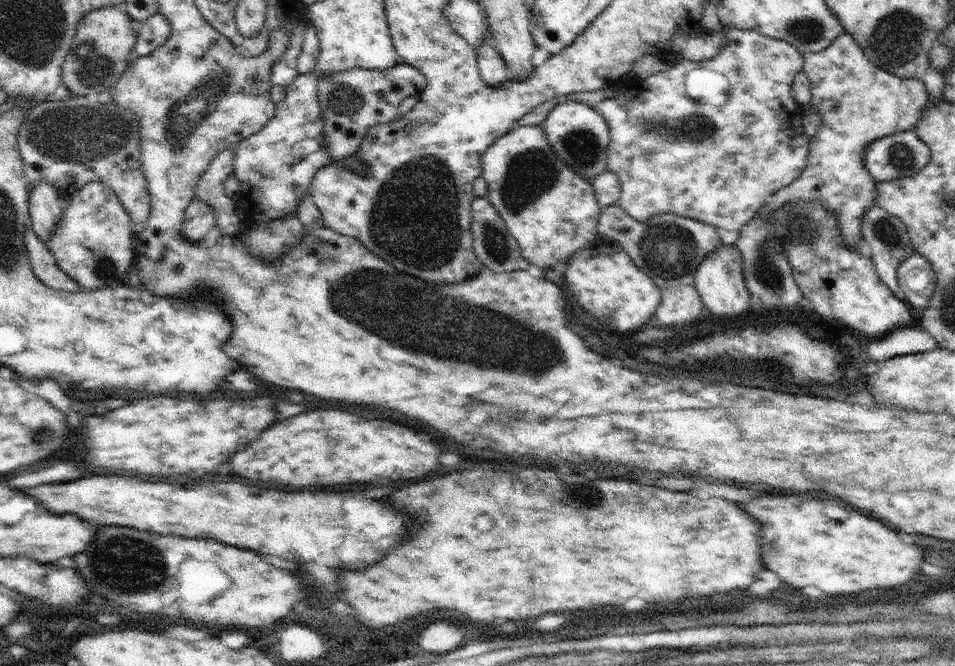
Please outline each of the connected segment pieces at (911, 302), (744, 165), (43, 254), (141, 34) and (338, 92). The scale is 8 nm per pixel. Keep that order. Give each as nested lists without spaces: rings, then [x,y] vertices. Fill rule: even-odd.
[[[918,253],[911,254],[897,268],[897,279],[910,308],[923,310],[934,290],[935,274],[926,258]]]
[[[724,28],[724,34],[727,36],[727,45],[712,60],[702,62],[698,58],[687,59],[671,67],[666,72],[641,80],[639,85],[631,89],[632,95],[630,102],[628,102],[628,118],[626,118],[626,100],[608,99],[599,105],[598,112],[606,119],[609,126],[610,142],[607,148],[608,156],[605,160],[606,169],[618,176],[621,184],[621,195],[617,203],[636,220],[643,221],[649,219],[652,215],[672,213],[704,222],[707,225],[714,225],[716,228],[740,231],[775,192],[792,185],[806,166],[811,137],[806,134],[802,127],[800,111],[803,107],[793,99],[792,92],[792,83],[795,81],[795,76],[803,70],[803,54],[787,42],[771,39],[756,31]],[[692,70],[710,70],[710,72],[716,72],[716,74],[722,76],[722,78],[712,78],[716,84],[718,84],[718,80],[722,82],[720,86],[716,86],[716,104],[710,104],[710,102],[704,102],[704,100],[697,103],[688,95],[686,78],[690,76]]]
[[[26,226],[24,242],[27,250],[26,257],[30,259],[32,270],[38,280],[42,280],[46,286],[56,290],[82,292],[82,288],[62,272],[56,264],[54,255],[46,248],[45,242],[38,238],[31,226]]]
[[[156,13],[140,25],[137,34],[134,52],[138,57],[148,56],[170,38],[171,22],[162,13]]]
[[[396,63],[385,69],[356,67],[317,78],[317,99],[323,120],[323,143],[326,154],[338,161],[354,154],[368,128],[393,121],[398,105],[407,96],[417,96],[425,79],[413,66]]]

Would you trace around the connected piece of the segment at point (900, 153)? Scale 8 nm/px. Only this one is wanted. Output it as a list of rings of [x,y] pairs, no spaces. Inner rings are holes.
[[[914,129],[873,140],[863,156],[864,166],[875,181],[913,177],[931,159],[931,150]]]

